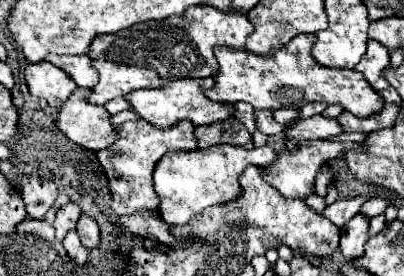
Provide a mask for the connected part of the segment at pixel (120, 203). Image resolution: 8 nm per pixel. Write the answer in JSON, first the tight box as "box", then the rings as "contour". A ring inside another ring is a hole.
{"box":[98,120,196,216],"contour":[[[146,120],[136,122],[124,122],[118,126],[120,138],[110,144],[108,148],[98,152],[100,166],[108,174],[110,188],[112,188],[112,210],[118,216],[132,216],[132,212],[142,210],[156,210],[156,204],[160,204],[160,198],[156,196],[156,190],[152,188],[152,172],[156,168],[156,162],[164,152],[190,152],[196,148],[196,138],[192,134],[194,124],[192,122],[178,122],[168,130],[156,128],[148,124]]]}

